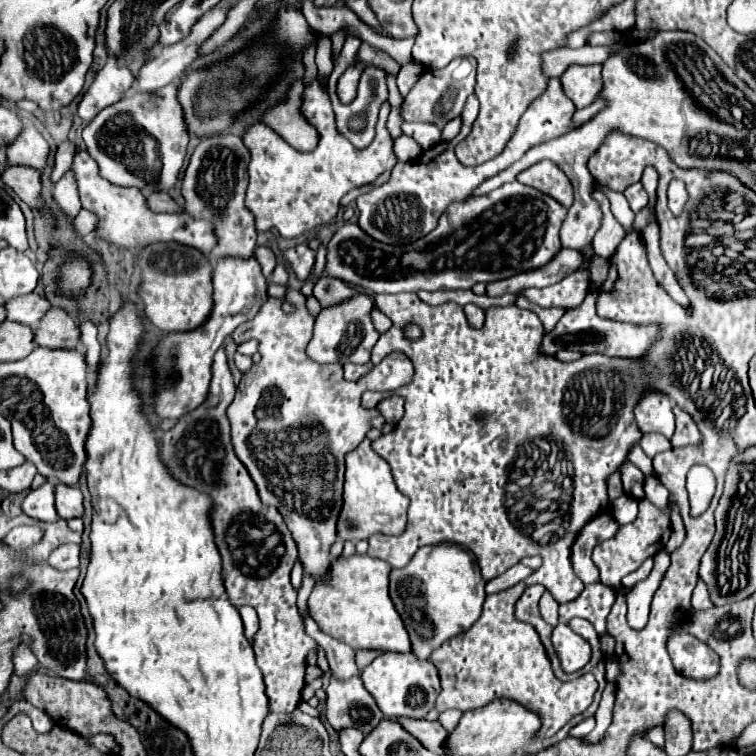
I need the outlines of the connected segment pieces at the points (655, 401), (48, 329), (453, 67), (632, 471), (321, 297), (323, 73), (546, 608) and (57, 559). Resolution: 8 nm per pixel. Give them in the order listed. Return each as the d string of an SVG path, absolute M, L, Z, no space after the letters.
M649 391L635 407L635 421L643 433L661 433L667 439L675 433L673 403L655 391Z
M51 307L35 329L35 345L47 349L75 349L79 345L77 321L67 311Z
M457 57L443 69L427 69L409 95L403 101L403 119L405 121L423 121L443 127L447 121L461 115L465 99L473 93L475 87L475 61L471 57Z
M623 465L621 469L621 479L623 479L623 489L629 497L633 499L643 499L645 493L643 493L643 485L645 485L645 477L641 475L641 471L633 465Z
M321 275L313 287L313 295L319 301L321 307L333 307L343 303L345 299L351 299L357 295L357 289L349 287L345 281L329 277L329 275Z
M320 35L315 55L315 63L318 68L318 77L327 79L333 70L332 62L332 42L330 37Z
M549 591L543 593L541 597L541 603L539 603L539 609L541 609L541 617L549 623L549 625L557 625L557 601L553 599L553 595Z
M67 543L67 545L61 545L57 547L51 557L47 559L47 563L59 571L69 571L69 569L75 569L79 567L79 545L75 543Z

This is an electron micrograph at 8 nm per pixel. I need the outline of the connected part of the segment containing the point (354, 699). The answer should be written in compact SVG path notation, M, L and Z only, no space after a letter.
M359 677L349 681L331 679L327 687L325 715L335 731L341 731L343 727L355 727L363 731L363 735L369 735L383 719L383 713Z

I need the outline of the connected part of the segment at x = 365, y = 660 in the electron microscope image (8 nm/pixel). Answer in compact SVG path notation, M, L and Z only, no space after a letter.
M357 651L355 653L355 663L357 663L359 669L365 669L377 655L379 655L379 651Z

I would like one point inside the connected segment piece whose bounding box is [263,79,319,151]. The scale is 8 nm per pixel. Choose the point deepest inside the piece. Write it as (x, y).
(282, 118)

